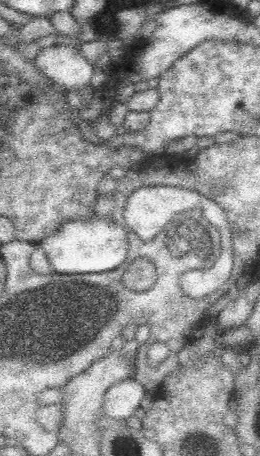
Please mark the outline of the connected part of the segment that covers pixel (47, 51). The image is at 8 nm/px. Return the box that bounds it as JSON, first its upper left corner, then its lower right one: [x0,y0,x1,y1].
[34,45,95,90]

